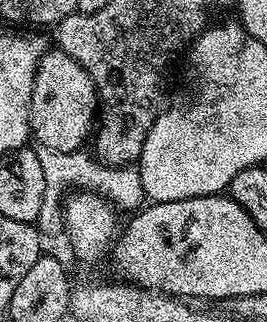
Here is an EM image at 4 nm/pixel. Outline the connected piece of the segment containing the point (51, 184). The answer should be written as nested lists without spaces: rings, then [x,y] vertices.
[[[38,145],[35,148],[40,167],[43,168],[45,195],[44,204],[40,207],[36,225],[43,233],[60,233],[63,230],[64,196],[66,192],[75,189],[83,192],[96,192],[114,205],[115,208],[125,211],[137,210],[146,199],[143,191],[143,181],[140,179],[137,168],[133,166],[111,166],[105,165],[84,153],[56,153],[51,148]]]

